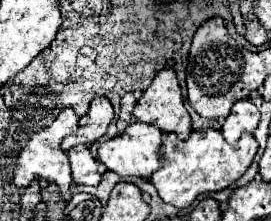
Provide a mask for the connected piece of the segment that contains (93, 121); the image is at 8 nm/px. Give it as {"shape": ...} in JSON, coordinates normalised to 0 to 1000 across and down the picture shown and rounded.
{"shape":[[[362,439],[332,466],[332,502],[295,529],[295,575],[280,602],[251,611],[229,629],[229,674],[251,683],[266,674],[280,647],[310,647],[310,656],[339,656],[354,647],[399,584],[399,566],[421,538],[421,493],[413,466],[391,439]]]}

